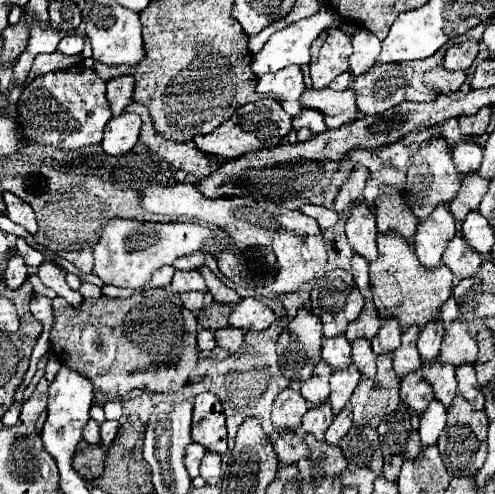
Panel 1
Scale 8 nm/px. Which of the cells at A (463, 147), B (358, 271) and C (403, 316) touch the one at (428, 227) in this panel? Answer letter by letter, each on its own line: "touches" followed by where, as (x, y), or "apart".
A: apart
B: apart
C: touches (420, 261)

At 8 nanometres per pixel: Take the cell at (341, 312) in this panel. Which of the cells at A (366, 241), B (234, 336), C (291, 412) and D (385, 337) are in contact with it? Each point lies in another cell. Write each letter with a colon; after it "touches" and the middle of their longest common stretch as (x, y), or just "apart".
A: apart
B: apart
C: apart
D: apart

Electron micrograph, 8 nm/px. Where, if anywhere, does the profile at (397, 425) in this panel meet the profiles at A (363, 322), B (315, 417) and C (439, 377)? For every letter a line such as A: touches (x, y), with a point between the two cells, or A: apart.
A: apart
B: apart
C: apart

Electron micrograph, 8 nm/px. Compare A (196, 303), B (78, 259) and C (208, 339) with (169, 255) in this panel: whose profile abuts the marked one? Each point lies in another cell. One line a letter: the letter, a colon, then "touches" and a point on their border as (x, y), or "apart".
A: apart
B: touches (93, 260)
C: apart

